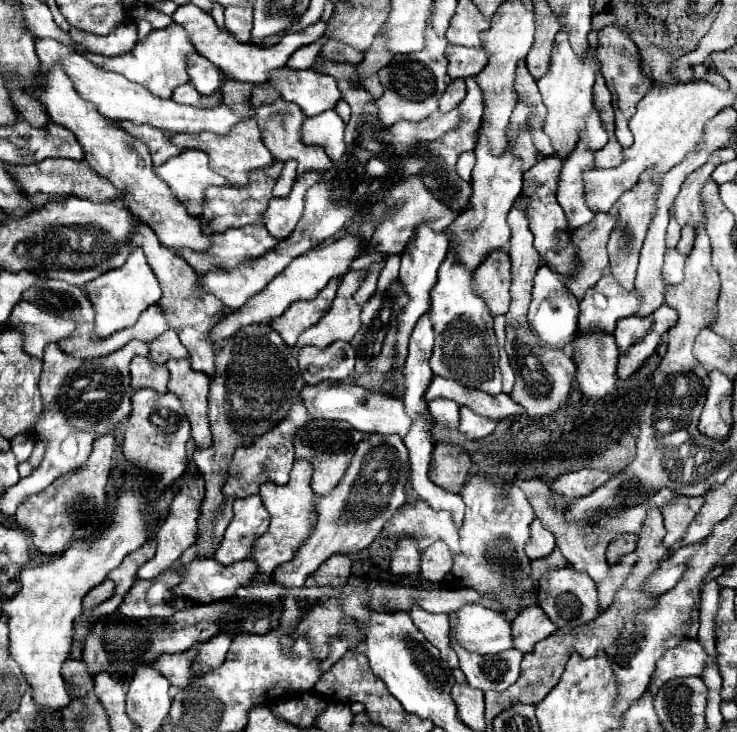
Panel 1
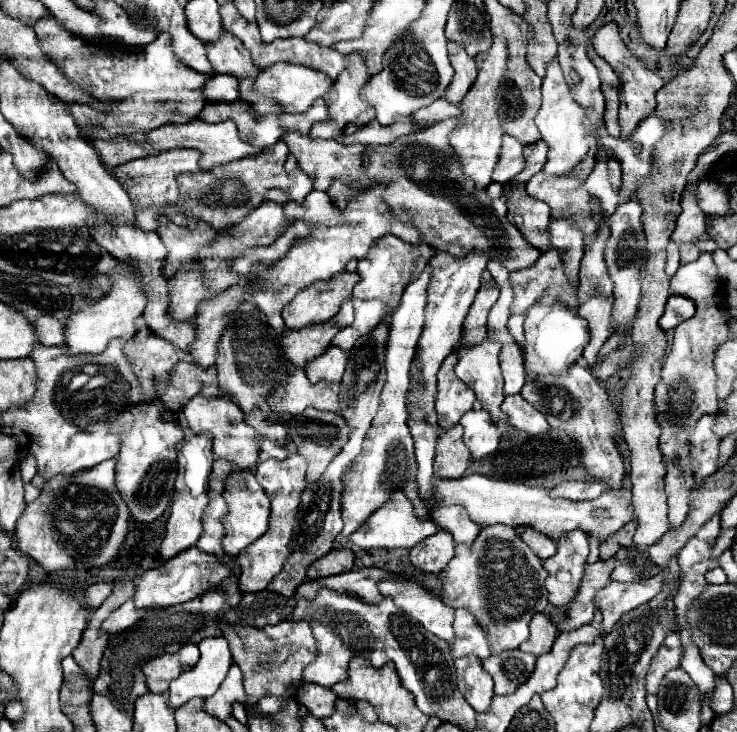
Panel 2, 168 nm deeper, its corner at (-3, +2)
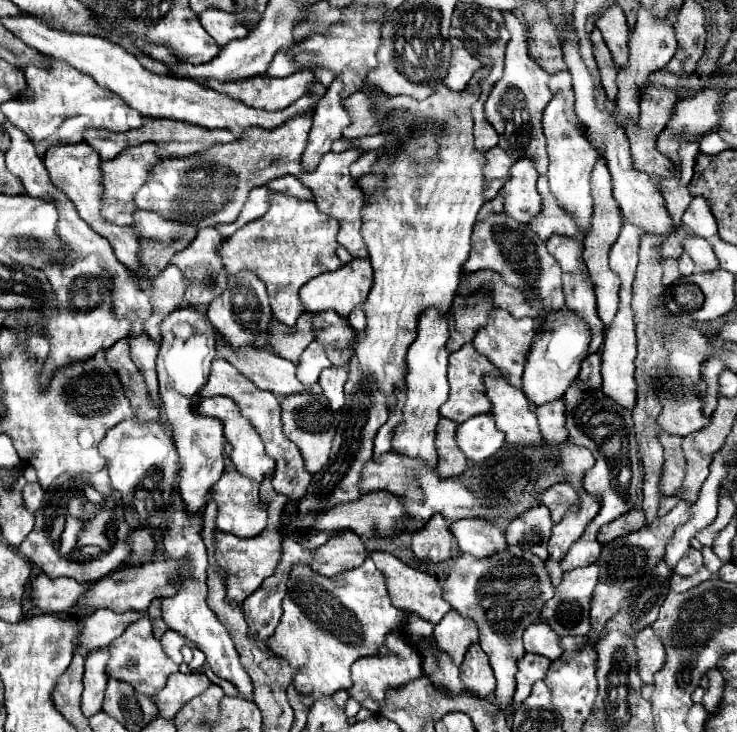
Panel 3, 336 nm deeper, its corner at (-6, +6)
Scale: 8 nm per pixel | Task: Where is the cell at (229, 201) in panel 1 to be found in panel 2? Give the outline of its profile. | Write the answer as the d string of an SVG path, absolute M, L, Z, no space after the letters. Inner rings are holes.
M279 140L275 146L265 148L260 154L253 155L251 158L257 160L233 160L229 164L225 164L225 168L211 168L211 170L203 170L203 172L211 172L211 174L197 174L197 172L187 172L177 176L177 184L179 184L179 192L181 192L181 206L187 212L187 216L195 216L199 220L205 220L213 230L223 230L225 226L239 222L243 216L249 214L251 208L257 208L263 202L263 194L269 188L281 188L289 194L291 200L303 204L305 196L313 190L313 180L301 172L301 168L297 168L293 174L285 172L285 160L287 160L287 144L283 140ZM245 166L245 168L243 168ZM247 166L257 166L257 168L247 168ZM253 170L253 174L251 174ZM273 170L273 172L271 172ZM301 190L301 194L299 194ZM201 204L205 204L207 208L201 208ZM233 212L233 216L231 216Z

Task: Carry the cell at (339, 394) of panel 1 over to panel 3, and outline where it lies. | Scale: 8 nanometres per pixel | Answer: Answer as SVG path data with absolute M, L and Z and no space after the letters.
M216 336L216 350L220 358L234 364L260 390L274 392L276 396L304 394L310 390L296 378L296 364L276 354L270 354L254 346L248 346L244 348L244 352L236 354L220 340L220 336Z

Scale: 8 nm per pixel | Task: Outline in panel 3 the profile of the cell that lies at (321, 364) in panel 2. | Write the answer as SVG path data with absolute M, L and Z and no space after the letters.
M330 366L322 370L318 384L322 386L322 392L326 394L328 402L334 410L340 410L344 406L344 384L348 378L348 366Z

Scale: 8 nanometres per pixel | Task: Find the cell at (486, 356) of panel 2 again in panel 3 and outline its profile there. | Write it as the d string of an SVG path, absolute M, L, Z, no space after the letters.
M484 376L486 396L492 404L490 414L496 426L506 434L506 442L516 446L538 446L542 444L542 434L536 424L536 416L522 390L512 388L506 380L498 376Z

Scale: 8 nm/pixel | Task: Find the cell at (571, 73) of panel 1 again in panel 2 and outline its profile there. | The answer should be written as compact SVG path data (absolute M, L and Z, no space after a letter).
M557 60L553 64L549 64L549 68L547 68L547 76L543 80L541 94L543 94L543 102L535 116L535 124L537 124L543 140L549 146L549 154L547 154L543 172L547 176L565 176L565 174L571 174L573 170L577 170L577 176L581 180L585 180L585 176L589 176L589 172L593 170L595 154L599 148L597 134L591 134L589 128L583 124L585 110L573 100L569 86L563 78L563 70L557 64Z

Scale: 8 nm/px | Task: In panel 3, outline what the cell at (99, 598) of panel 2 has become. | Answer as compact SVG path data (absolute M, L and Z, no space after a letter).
M40 574L32 582L34 604L48 612L68 612L86 591L86 585L74 578L48 578Z

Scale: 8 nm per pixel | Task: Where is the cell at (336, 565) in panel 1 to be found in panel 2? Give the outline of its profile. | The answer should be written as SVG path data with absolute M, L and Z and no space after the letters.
M333 548L321 560L313 562L313 566L307 568L307 578L319 580L319 578L335 576L341 572L349 572L349 570L353 570L353 560L355 560L353 550L349 550L349 548Z

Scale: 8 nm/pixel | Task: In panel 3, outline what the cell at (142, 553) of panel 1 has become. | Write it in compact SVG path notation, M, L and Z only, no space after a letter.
M98 648L98 652L90 652L84 664L84 692L82 692L82 712L84 716L92 716L102 708L104 690L106 690L106 662L108 652Z

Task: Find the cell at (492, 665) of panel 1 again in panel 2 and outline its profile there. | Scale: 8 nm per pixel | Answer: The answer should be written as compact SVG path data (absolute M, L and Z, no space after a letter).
M509 650L509 652L501 652L501 656L489 656L487 660L483 660L483 668L491 674L495 682L495 694L513 694L533 674L535 656L525 654L521 650Z

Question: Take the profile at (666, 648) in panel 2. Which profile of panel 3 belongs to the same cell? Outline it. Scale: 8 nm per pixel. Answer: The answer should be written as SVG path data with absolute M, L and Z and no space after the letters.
M652 628L640 630L634 644L636 644L636 654L638 654L638 674L644 684L654 684L654 674L664 664L666 648L660 636L656 636Z

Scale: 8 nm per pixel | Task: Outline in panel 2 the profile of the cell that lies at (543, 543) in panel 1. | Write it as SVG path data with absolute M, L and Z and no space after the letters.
M525 526L517 528L517 534L541 560L547 560L557 550L557 546L553 544L553 540L549 540L549 536L541 534L541 532L533 530L533 528L525 528Z

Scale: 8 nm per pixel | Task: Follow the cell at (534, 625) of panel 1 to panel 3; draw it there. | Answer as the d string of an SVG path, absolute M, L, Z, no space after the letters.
M546 622L530 624L526 628L522 640L524 640L526 652L546 656L548 660L556 660L556 658L562 656L562 648L560 648L558 636L556 636L556 632L552 632L552 628L548 628Z

